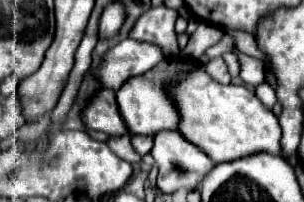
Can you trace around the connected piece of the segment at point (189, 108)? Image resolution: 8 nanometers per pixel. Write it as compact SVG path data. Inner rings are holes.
M195 67L167 85L169 97L177 103L181 115L179 133L195 143L213 163L225 163L247 157L257 151L267 151L281 157L281 127L277 115L269 111L255 95L253 89L243 85L221 85L209 79L209 75Z

